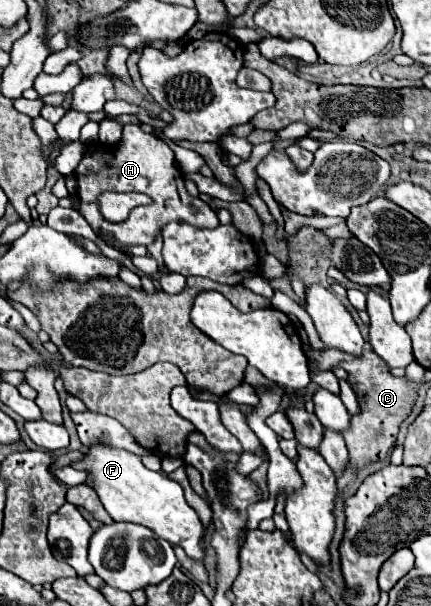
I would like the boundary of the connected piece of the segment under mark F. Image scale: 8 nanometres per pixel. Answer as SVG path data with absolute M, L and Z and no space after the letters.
M109 443L91 445L79 461L71 463L71 467L89 473L85 483L97 491L105 511L115 521L145 525L171 545L181 545L191 559L205 559L205 551L201 549L203 525L197 513L187 505L179 483L175 483L163 473L149 471L137 455L123 449L115 449Z

